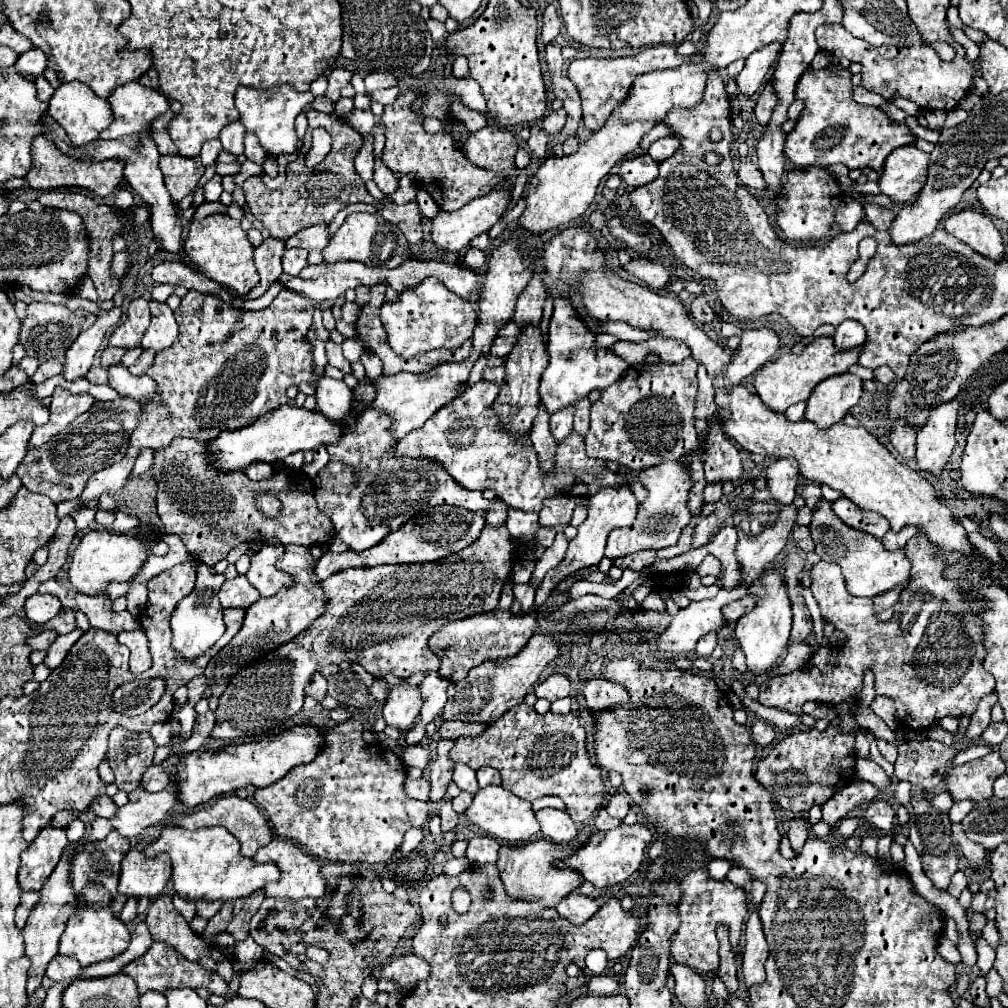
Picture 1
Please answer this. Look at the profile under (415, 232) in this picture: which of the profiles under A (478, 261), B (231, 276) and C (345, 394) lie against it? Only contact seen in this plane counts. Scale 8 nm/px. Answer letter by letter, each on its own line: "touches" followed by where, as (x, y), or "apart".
A: apart
B: apart
C: apart

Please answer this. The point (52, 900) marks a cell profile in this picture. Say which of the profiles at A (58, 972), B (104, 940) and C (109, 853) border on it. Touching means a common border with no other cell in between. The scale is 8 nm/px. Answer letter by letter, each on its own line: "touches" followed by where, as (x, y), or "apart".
A: touches (48, 964)
B: touches (64, 929)
C: touches (70, 877)

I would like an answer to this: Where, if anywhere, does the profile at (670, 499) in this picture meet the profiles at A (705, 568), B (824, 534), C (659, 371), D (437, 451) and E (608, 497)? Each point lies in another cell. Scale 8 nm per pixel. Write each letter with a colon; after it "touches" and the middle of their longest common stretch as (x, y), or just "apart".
A: apart
B: apart
C: touches (689, 473)
D: touches (643, 487)
E: touches (620, 527)

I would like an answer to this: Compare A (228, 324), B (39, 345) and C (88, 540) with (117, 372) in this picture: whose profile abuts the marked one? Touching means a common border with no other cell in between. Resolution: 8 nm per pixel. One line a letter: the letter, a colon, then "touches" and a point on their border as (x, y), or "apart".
A: touches (154, 382)
B: apart
C: apart

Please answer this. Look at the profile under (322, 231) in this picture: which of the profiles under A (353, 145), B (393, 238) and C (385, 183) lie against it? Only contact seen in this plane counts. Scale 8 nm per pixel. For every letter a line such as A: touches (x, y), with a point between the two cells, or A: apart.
A: touches (306, 227)
B: touches (327, 244)
C: apart

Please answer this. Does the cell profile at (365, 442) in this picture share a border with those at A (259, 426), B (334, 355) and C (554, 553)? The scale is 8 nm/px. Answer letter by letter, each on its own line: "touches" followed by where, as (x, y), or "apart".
A: touches (338, 439)
B: apart
C: apart

